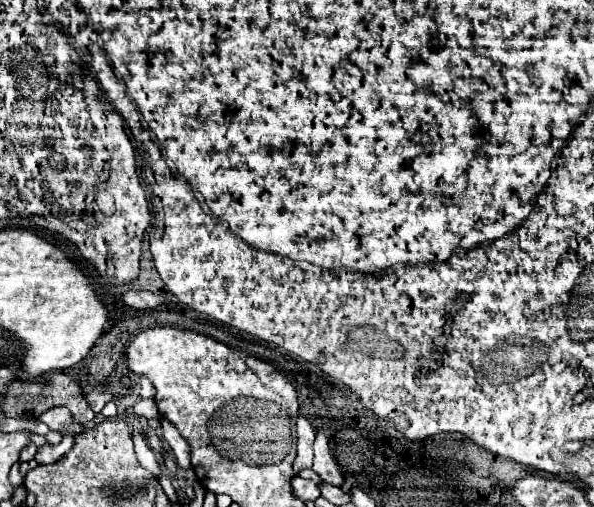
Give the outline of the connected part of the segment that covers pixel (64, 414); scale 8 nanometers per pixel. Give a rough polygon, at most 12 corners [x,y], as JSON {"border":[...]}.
{"border":[[51,407],[39,421],[51,431],[79,435],[85,427],[75,423],[67,407]]}

